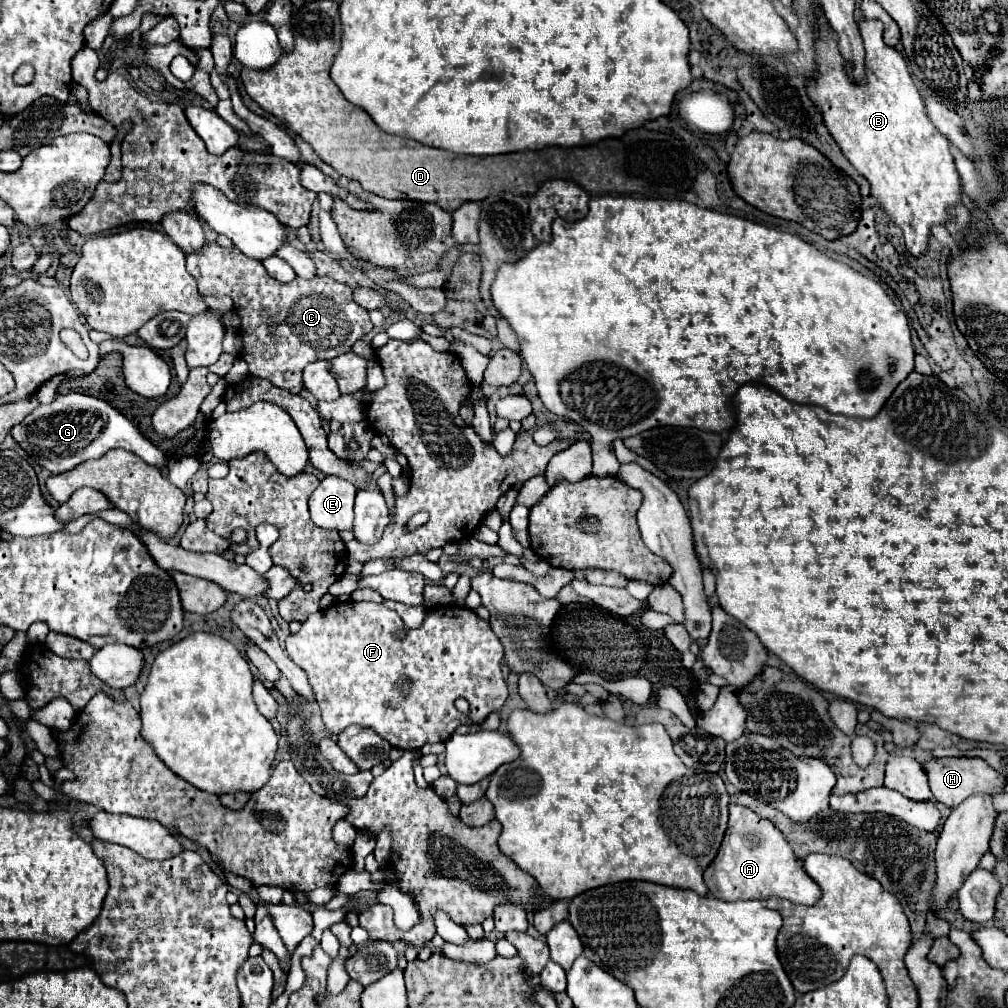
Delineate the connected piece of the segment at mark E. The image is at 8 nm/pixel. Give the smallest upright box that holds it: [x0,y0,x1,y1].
[309,477,357,529]

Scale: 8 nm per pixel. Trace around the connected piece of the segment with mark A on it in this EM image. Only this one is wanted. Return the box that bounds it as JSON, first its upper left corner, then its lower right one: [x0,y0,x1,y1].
[705,803,821,905]

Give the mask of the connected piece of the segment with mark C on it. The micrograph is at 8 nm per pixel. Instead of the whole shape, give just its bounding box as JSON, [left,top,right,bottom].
[187,243,373,393]

